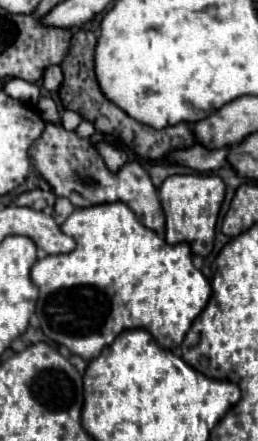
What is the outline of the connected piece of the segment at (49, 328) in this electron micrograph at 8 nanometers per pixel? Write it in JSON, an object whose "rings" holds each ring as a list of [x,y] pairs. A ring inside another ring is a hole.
{"rings":[[[122,202],[76,208],[60,224],[60,230],[76,240],[76,248],[68,254],[36,260],[30,270],[30,280],[40,290],[36,300],[36,316],[46,338],[66,346],[72,354],[84,360],[94,360],[100,356],[100,340],[110,344],[122,330],[128,328],[142,328],[150,332],[158,346],[170,352],[180,348],[190,324],[210,298],[210,284],[192,264],[192,252],[188,244],[166,244],[164,238],[140,224],[134,212]]]}

